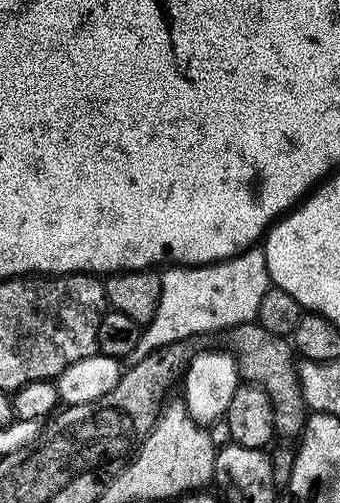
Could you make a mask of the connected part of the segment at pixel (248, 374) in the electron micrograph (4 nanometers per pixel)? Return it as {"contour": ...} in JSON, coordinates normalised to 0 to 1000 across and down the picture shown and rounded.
{"contour":[[[756,638],[718,640],[685,650],[676,670],[685,688],[679,694],[697,708],[709,753],[721,761],[771,769],[797,787],[815,865],[835,875],[879,869],[903,839],[906,813],[888,787],[879,730],[856,682],[806,662],[782,660]]]}

